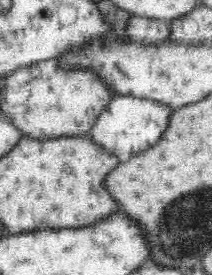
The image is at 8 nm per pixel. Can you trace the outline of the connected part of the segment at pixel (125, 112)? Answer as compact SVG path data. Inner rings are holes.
M121 94L107 107L107 110L102 114L90 135L100 145L103 145L107 150L115 153L122 163L125 163L132 160L139 152L145 152L147 149L151 149L153 145L156 145L171 128L175 113L176 110L166 102Z

